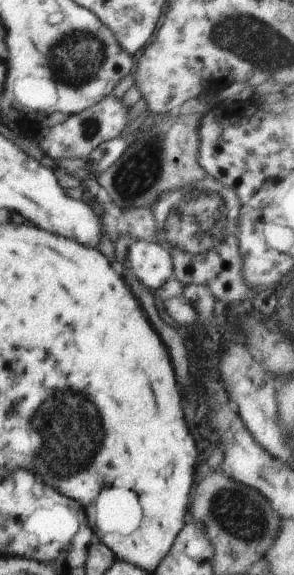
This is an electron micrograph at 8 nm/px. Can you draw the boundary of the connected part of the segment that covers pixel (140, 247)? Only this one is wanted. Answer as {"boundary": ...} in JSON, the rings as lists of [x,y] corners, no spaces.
{"boundary":[[[135,240],[125,258],[134,276],[151,292],[159,290],[173,274],[172,256],[156,240]]]}

